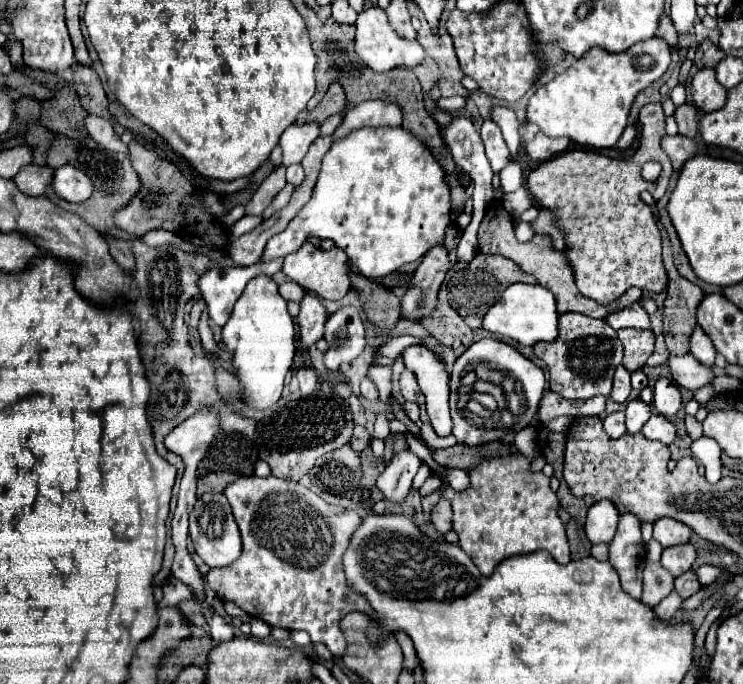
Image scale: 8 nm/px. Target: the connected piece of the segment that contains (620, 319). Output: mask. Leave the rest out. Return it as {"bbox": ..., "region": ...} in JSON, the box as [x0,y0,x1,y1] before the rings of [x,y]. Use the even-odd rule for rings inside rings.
{"bbox":[606,302,652,330],"region":[[[636,302],[634,306],[622,310],[622,312],[614,312],[606,318],[606,322],[614,328],[614,330],[620,330],[620,328],[640,328],[640,330],[652,330],[652,324],[650,324],[650,316],[646,314],[646,310]]]}

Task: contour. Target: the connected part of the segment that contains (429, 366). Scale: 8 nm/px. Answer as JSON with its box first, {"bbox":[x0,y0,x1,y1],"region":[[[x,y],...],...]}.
{"bbox":[402,344,452,436],"region":[[[414,344],[408,346],[402,352],[402,360],[406,368],[410,368],[420,384],[422,394],[426,396],[426,414],[434,426],[434,432],[438,436],[450,436],[452,434],[452,418],[450,418],[450,406],[448,406],[448,372],[446,364],[438,358],[436,352],[432,352],[428,346]]]}

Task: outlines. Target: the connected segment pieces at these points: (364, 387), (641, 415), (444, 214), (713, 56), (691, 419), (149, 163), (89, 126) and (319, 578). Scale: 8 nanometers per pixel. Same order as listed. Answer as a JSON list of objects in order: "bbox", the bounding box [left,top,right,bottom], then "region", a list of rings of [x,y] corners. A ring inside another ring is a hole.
[{"bbox":[360,376,378,400],"region":[[[364,376],[364,378],[362,378],[360,390],[362,390],[362,396],[364,396],[364,398],[368,398],[368,400],[378,400],[378,388],[376,388],[376,384],[370,380],[370,376]]]},{"bbox":[626,400,651,434],"region":[[[632,400],[628,402],[626,408],[626,426],[628,426],[628,433],[635,434],[640,432],[643,425],[649,420],[651,416],[650,406],[646,406],[641,400]]]},{"bbox":[262,128,450,278],"region":[[[360,128],[350,132],[346,138],[332,144],[328,154],[322,160],[322,170],[316,178],[312,198],[300,212],[288,222],[284,232],[272,236],[262,254],[262,262],[284,258],[290,252],[296,252],[312,236],[332,240],[334,246],[342,248],[352,266],[366,278],[388,276],[402,266],[420,260],[430,248],[444,242],[446,228],[450,226],[450,188],[444,180],[444,170],[428,152],[426,144],[422,146],[416,136],[406,128]]]},{"bbox":[694,38,726,68],"region":[[[704,38],[698,48],[696,48],[696,58],[694,58],[694,64],[698,68],[714,68],[726,54],[716,46],[712,44],[710,38]]]},{"bbox":[685,415,703,440],"region":[[[686,415],[685,417],[686,431],[692,440],[698,439],[703,435],[702,423],[695,416]]]},{"bbox":[114,140,194,238],"region":[[[138,140],[130,142],[130,160],[142,180],[142,188],[126,208],[122,208],[114,214],[116,226],[120,230],[132,234],[134,238],[140,238],[142,234],[146,234],[148,230],[154,230],[154,228],[164,228],[164,230],[176,232],[182,226],[182,214],[180,214],[182,198],[192,196],[194,186],[182,176],[182,172],[172,162],[160,158],[154,150],[142,146]]]},{"bbox":[84,116,128,156],"region":[[[88,116],[84,120],[84,126],[88,130],[88,134],[100,144],[104,146],[106,150],[112,150],[112,152],[118,152],[118,154],[124,154],[128,156],[128,146],[120,140],[120,136],[114,132],[114,126],[110,120],[106,118],[100,118],[100,116]]]},{"bbox":[206,476,372,656],"region":[[[238,476],[224,488],[236,524],[242,534],[242,554],[238,560],[224,568],[212,568],[206,574],[206,584],[218,594],[220,600],[230,600],[240,606],[246,614],[264,620],[270,628],[284,630],[304,630],[310,634],[314,644],[324,644],[334,656],[342,656],[346,650],[344,632],[338,622],[352,610],[370,614],[372,608],[364,596],[352,596],[354,592],[346,586],[346,576],[342,570],[342,554],[348,548],[352,532],[360,524],[360,516],[354,510],[328,504],[320,500],[310,488],[288,482],[280,478],[260,478],[260,476]]]}]

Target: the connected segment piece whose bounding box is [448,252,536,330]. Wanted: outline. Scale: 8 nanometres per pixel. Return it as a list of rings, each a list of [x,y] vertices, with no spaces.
[[[480,252],[474,256],[474,260],[464,270],[458,270],[452,274],[452,280],[448,282],[448,290],[450,290],[448,298],[450,298],[452,308],[458,310],[458,314],[464,318],[464,322],[476,330],[476,328],[482,328],[484,314],[496,300],[500,300],[504,288],[508,288],[510,284],[516,284],[516,282],[536,284],[536,278],[530,274],[524,274],[516,262],[512,262],[504,256],[488,256],[488,254]]]

